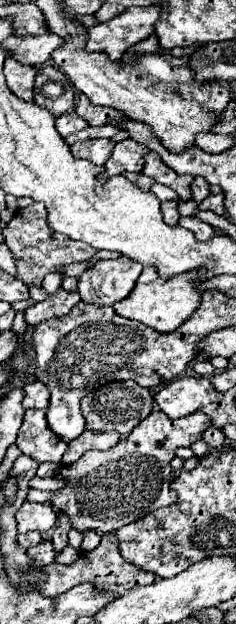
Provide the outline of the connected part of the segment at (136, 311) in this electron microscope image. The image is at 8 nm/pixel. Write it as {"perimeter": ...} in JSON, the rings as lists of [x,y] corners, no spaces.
{"perimeter":[[[144,267],[130,295],[124,301],[116,303],[114,311],[126,319],[134,319],[146,327],[152,327],[158,333],[172,333],[180,323],[190,319],[190,315],[200,305],[200,293],[196,291],[198,283],[200,281],[194,281],[192,273],[182,273],[172,279],[160,279],[156,269]]]}

